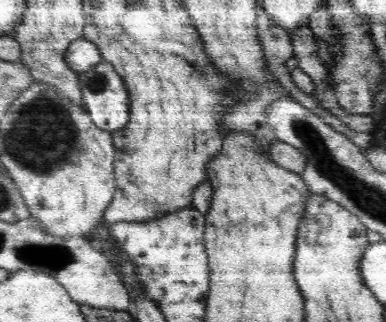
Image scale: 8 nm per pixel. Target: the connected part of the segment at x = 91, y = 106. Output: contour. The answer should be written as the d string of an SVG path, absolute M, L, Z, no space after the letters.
M103 60L78 75L82 91L84 110L92 117L92 123L102 131L115 132L124 129L129 123L129 92L123 78L115 71L111 63Z

